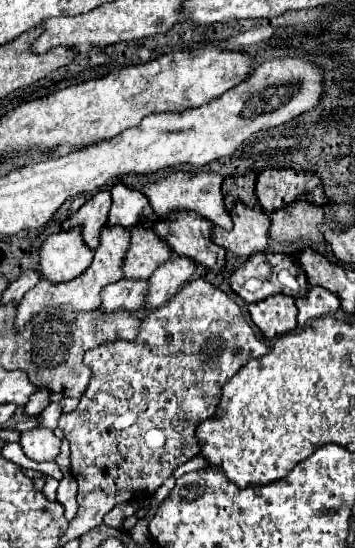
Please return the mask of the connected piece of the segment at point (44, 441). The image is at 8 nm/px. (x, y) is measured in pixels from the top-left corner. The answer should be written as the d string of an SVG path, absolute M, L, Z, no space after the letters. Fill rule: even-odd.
M46 428L22 432L20 444L24 454L36 462L52 462L60 454L60 438L56 438L54 432Z

